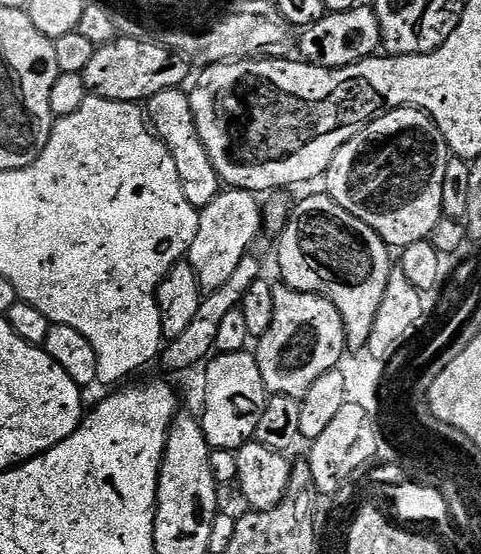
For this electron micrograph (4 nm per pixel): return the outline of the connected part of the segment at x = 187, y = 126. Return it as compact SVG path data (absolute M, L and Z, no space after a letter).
M177 86L165 88L165 92L157 92L157 96L148 98L145 103L145 117L153 127L155 137L163 141L165 148L169 148L173 164L177 164L177 176L181 176L181 189L185 191L185 200L189 200L189 204L193 204L197 211L213 204L225 184L219 179L217 168L213 168L213 160L209 160L205 144L201 144L197 120L193 118L190 93Z

